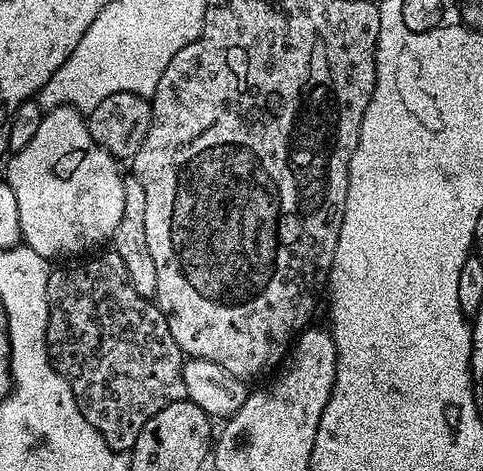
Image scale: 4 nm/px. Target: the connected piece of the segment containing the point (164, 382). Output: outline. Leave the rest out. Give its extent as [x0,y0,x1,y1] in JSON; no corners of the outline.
[48,251,186,454]

